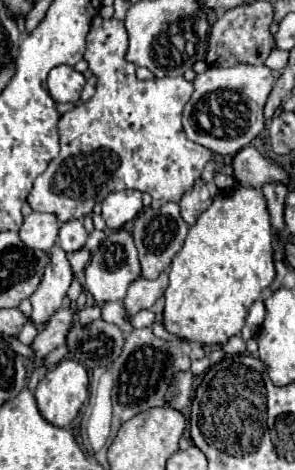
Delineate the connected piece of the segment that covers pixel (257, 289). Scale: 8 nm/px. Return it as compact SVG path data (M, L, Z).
M245 185L221 191L189 229L183 249L171 263L163 313L165 329L189 343L203 345L223 345L241 333L247 309L275 279L271 243L273 227L263 191Z

